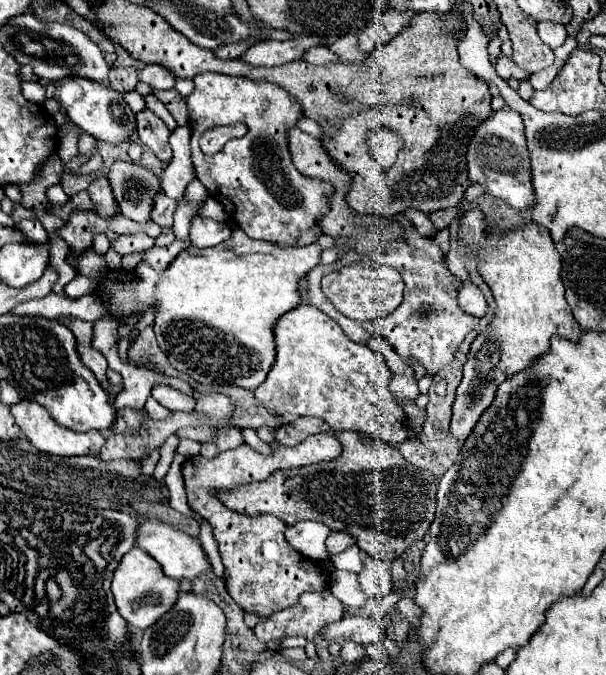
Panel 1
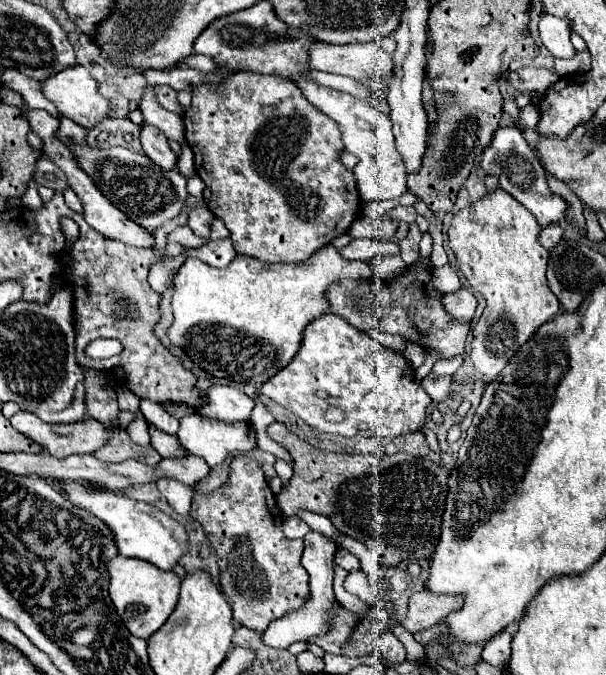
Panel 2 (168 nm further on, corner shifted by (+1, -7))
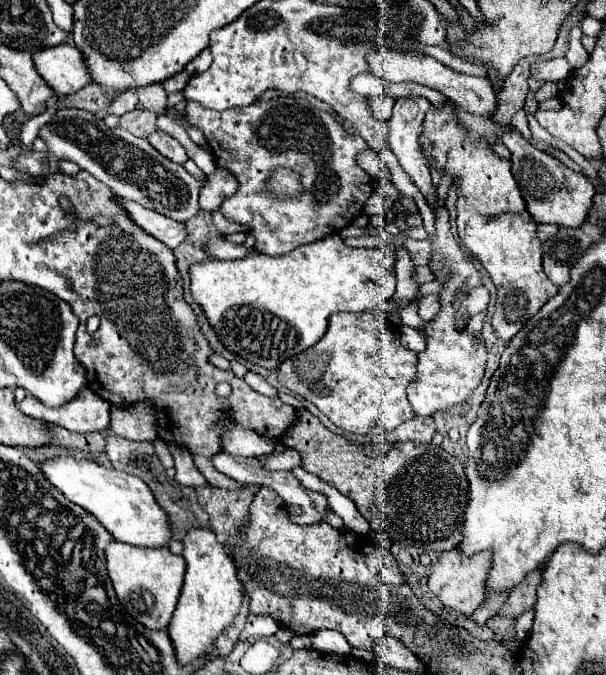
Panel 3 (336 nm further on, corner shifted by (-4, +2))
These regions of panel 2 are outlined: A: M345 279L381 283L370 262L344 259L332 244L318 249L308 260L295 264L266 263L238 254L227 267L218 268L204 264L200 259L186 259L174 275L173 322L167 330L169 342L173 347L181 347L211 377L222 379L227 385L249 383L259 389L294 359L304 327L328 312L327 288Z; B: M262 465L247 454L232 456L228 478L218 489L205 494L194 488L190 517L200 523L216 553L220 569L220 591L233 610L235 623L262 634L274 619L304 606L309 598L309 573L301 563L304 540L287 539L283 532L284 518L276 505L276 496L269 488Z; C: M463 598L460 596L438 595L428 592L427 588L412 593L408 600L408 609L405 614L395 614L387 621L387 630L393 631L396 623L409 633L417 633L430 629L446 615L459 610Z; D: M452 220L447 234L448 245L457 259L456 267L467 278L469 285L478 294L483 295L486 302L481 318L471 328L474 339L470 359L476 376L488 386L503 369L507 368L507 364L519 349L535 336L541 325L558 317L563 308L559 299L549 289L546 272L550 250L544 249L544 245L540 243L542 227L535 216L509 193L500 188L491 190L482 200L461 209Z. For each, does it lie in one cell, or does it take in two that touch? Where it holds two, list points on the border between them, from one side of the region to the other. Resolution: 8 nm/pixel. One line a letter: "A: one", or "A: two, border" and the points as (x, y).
A: one
B: one
C: one
D: one

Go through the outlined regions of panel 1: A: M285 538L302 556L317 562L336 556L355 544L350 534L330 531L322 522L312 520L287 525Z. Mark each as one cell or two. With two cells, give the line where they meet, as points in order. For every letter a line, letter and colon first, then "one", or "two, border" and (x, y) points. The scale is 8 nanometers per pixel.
A: two, border (331, 531), (324, 541), (329, 556)

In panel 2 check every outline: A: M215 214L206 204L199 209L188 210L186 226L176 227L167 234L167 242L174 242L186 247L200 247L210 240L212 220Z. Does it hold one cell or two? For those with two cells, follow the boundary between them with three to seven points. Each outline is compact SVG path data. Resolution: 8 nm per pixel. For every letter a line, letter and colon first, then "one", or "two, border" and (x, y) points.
A: two, border (186, 226), (197, 235), (207, 242)

